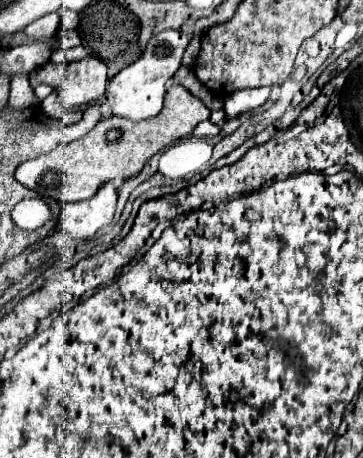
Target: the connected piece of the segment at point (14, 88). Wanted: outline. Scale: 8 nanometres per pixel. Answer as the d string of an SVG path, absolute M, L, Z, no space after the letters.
M12 75L10 83L10 107L14 109L24 109L28 105L38 105L34 91L28 83L28 75Z

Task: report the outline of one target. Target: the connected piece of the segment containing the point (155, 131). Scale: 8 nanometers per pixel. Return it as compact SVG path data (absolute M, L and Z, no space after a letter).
M172 85L166 93L164 109L160 115L146 121L130 121L116 115L106 117L98 121L88 135L64 143L48 155L40 155L32 161L22 163L16 169L16 179L22 185L34 189L36 193L44 197L54 197L64 205L84 201L92 197L92 193L96 193L96 189L104 181L128 179L136 175L152 155L178 141L180 137L188 135L194 125L208 119L208 115L210 109L200 99L196 99L182 85Z

